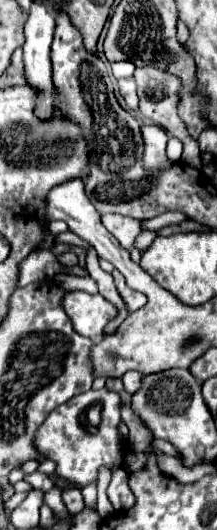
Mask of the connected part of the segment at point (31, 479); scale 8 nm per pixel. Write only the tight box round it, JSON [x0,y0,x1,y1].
[24,472,54,492]

